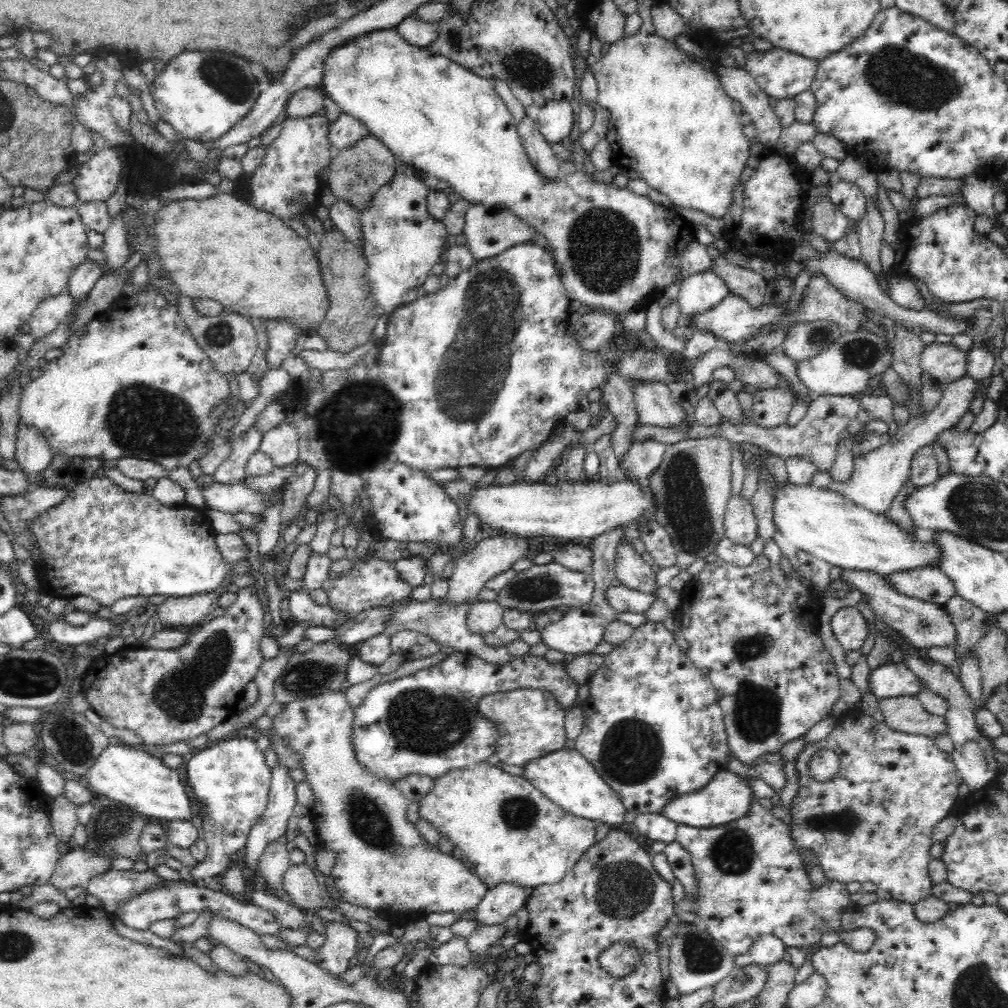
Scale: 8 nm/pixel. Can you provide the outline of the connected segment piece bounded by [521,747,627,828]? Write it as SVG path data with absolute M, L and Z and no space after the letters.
M564 747L546 756L540 756L536 760L524 762L522 770L524 770L522 778L528 780L545 798L560 806L564 811L580 819L609 824L610 828L623 822L627 811L620 801L620 796L606 785L591 763L575 748Z

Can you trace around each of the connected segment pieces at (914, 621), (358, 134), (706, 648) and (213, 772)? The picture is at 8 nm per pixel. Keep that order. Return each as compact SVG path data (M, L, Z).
M842 568L839 582L866 594L867 604L874 610L873 614L895 631L901 632L913 647L918 650L931 646L952 647L956 640L954 625L948 613L939 604L926 602L917 598L910 598L898 593L888 585L886 578L868 570L846 570Z
M341 112L338 119L329 126L327 137L333 151L339 152L353 147L368 135L369 130L361 120Z
M763 554L757 556L752 564L747 567L740 567L740 565L732 565L718 559L715 562L708 563L698 576L691 580L689 585L686 585L681 592L681 603L674 613L678 617L678 627L682 632L688 648L686 654L688 658L697 666L708 678L711 680L712 686L716 689L718 695L718 704L722 711L722 718L724 728L726 731L726 742L729 750L748 768L756 769L758 758L764 754L772 754L778 752L786 742L794 740L796 736L806 734L814 724L832 717L832 706L834 702L840 698L840 691L838 690L838 673L836 673L836 665L826 651L822 639L820 639L818 631L818 614L820 614L821 601L816 597L810 597L811 589L804 587L802 583L798 582L796 574L784 580L783 572L780 565L772 567L770 562Z
M248 738L222 740L186 762L186 781L198 806L198 817L202 819L207 858L187 868L184 874L190 880L204 882L221 879L230 867L230 856L244 848L252 829L267 808L271 771L258 751L256 743Z

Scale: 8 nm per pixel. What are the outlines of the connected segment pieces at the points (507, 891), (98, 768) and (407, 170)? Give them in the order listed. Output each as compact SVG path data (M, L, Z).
M512 884L489 888L471 918L482 926L498 926L525 906L528 889Z
M112 740L98 754L96 762L88 768L86 780L94 797L103 796L115 802L126 804L135 809L144 818L156 818L156 821L190 820L192 810L184 782L180 782L177 770L166 767L160 761L159 754L138 750L123 742Z
M397 163L391 183L376 192L369 204L369 209L359 212L363 228L363 254L368 263L367 273L370 287L381 313L387 316L392 315L403 305L401 301L403 294L425 283L434 265L444 258L447 246L451 242L444 224L430 217L426 204L426 196L429 192L426 185L414 173L414 169L416 168Z

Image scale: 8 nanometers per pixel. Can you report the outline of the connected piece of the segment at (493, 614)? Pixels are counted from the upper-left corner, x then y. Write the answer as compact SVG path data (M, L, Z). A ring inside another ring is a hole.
M472 601L466 612L466 627L472 634L484 636L503 624L504 609L496 601Z

